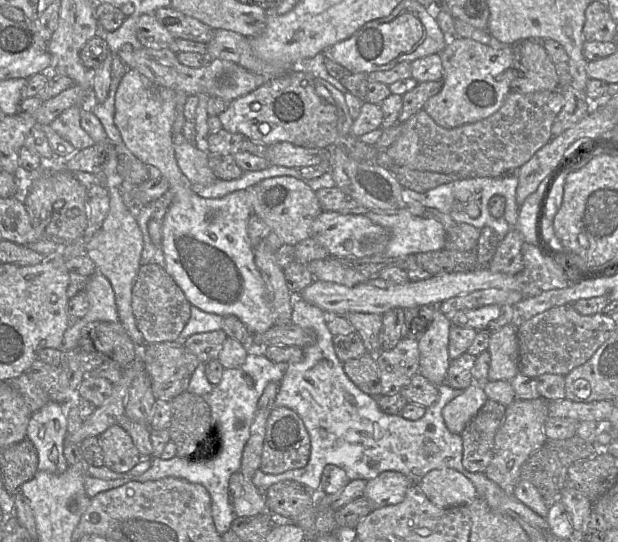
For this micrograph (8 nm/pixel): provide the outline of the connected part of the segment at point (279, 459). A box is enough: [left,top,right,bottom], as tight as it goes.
[260,407,310,474]

